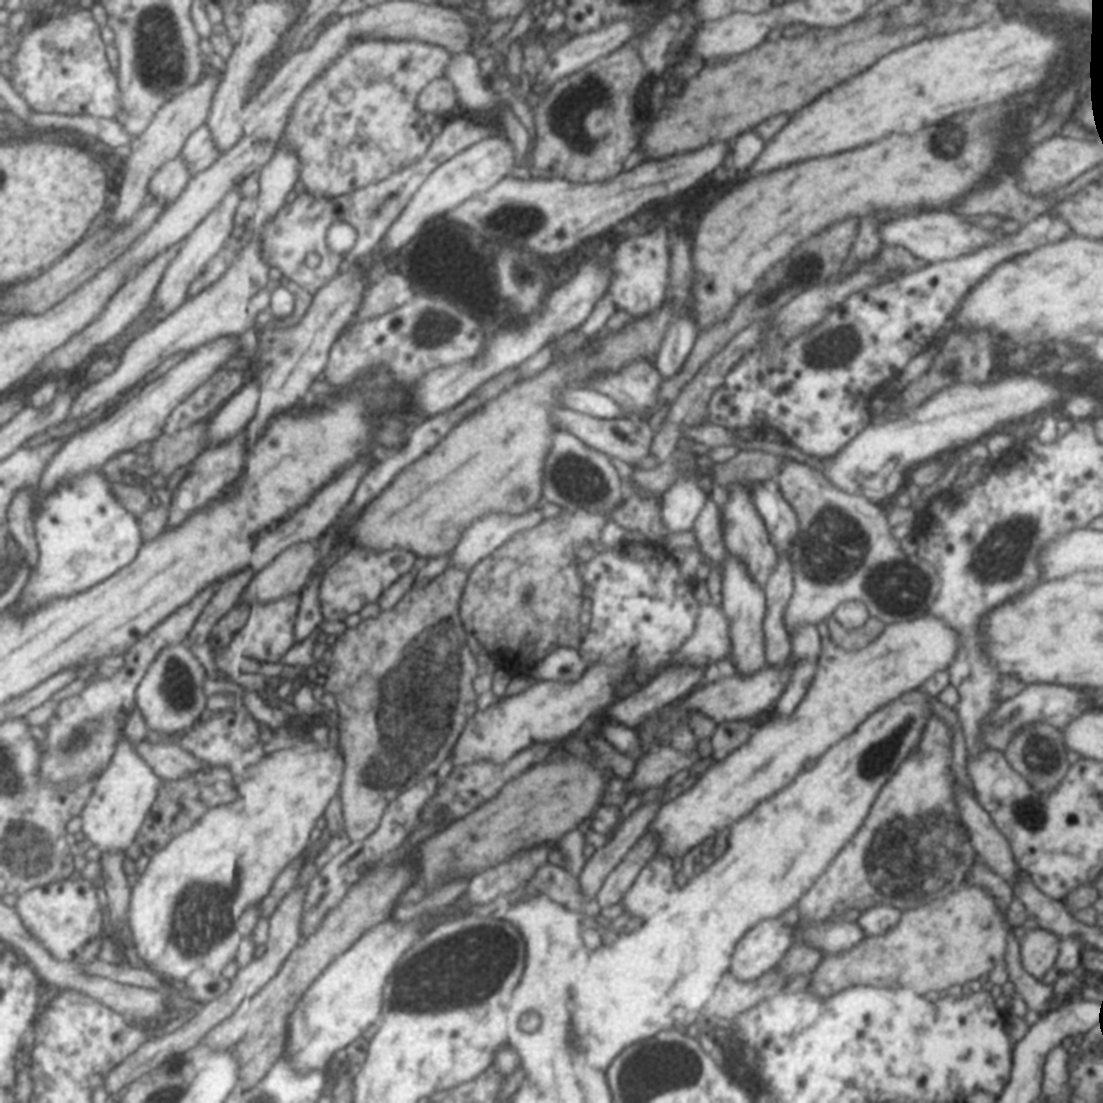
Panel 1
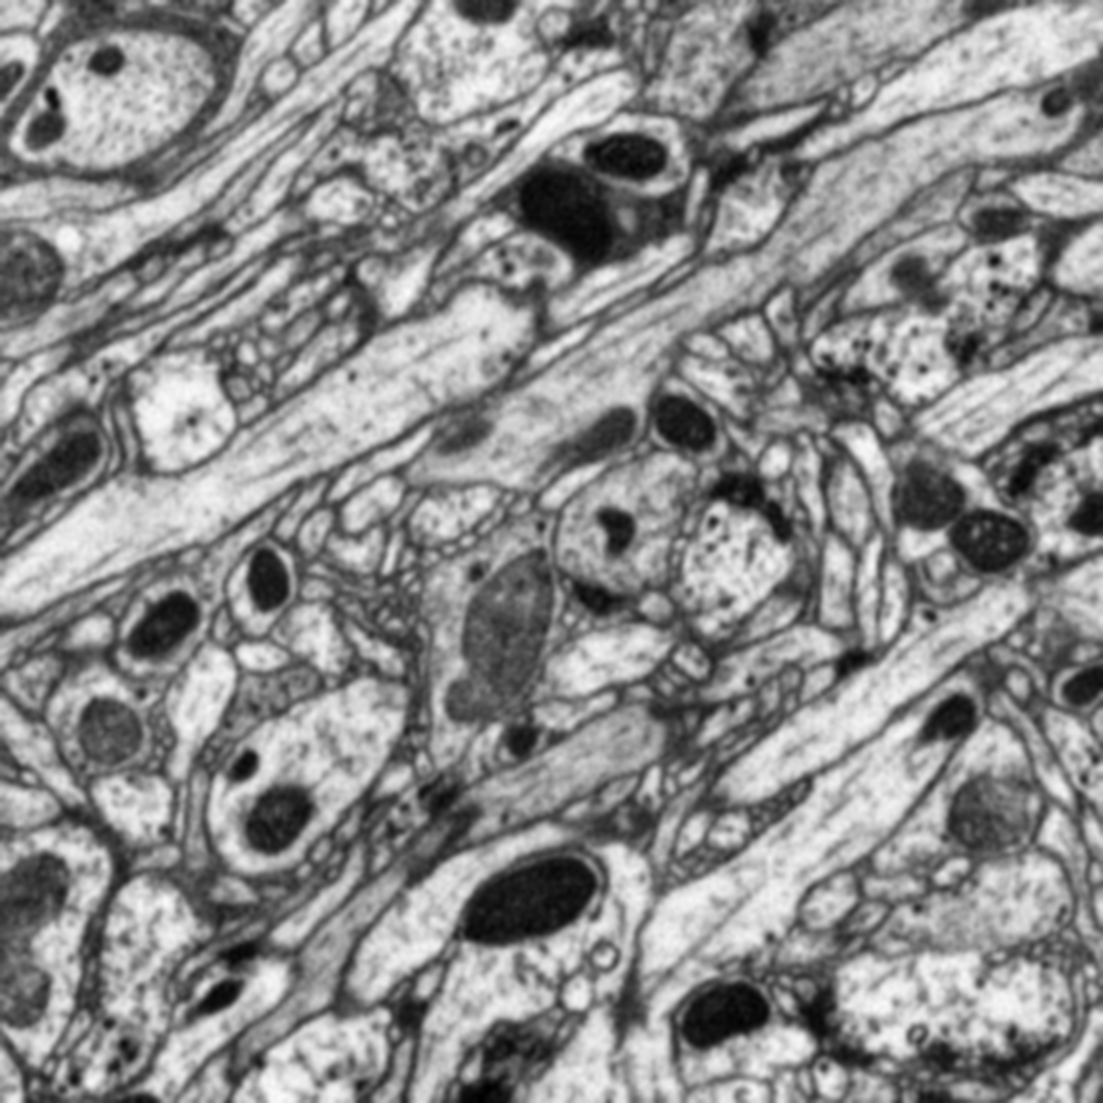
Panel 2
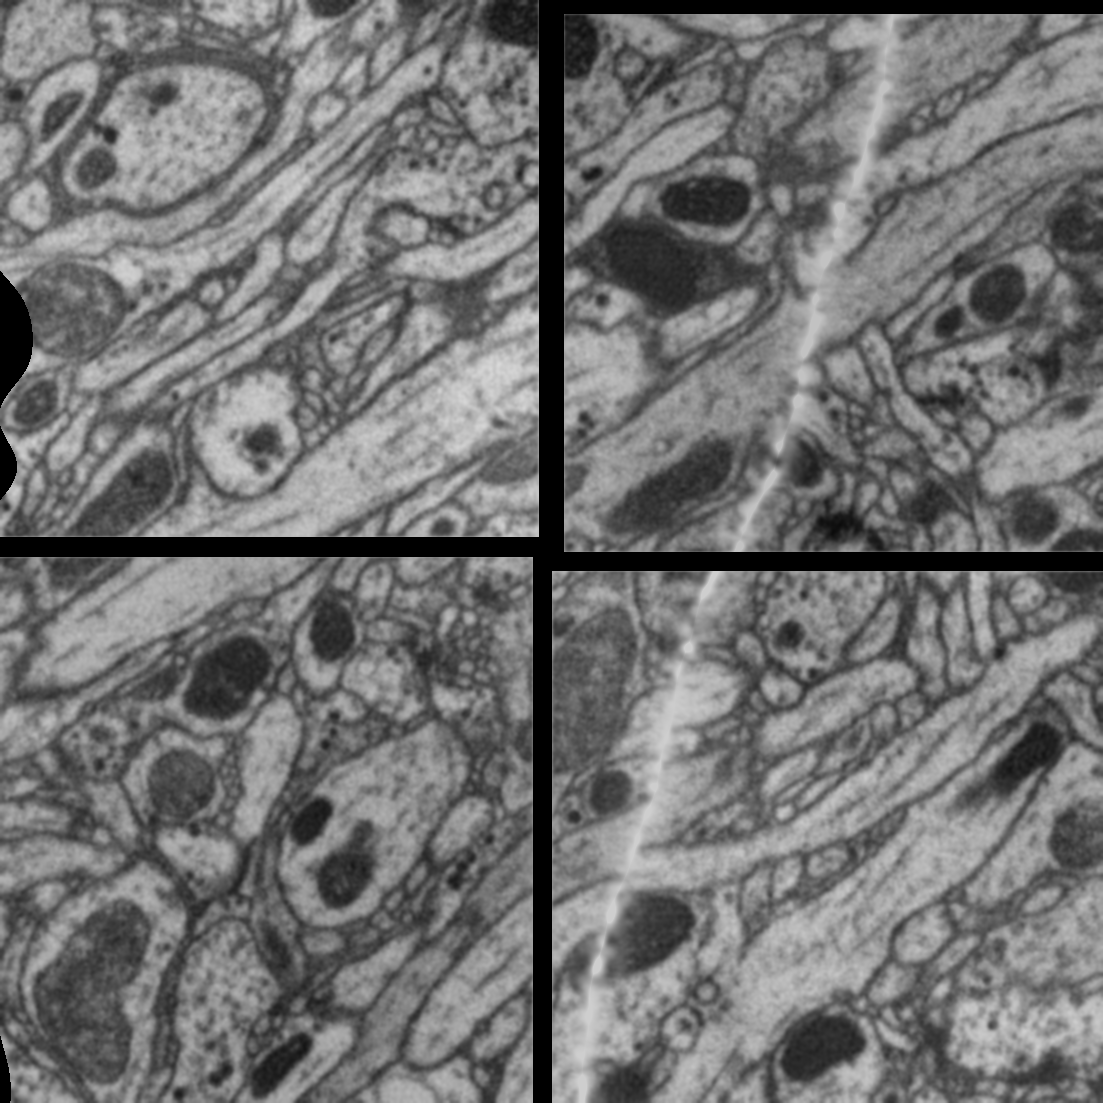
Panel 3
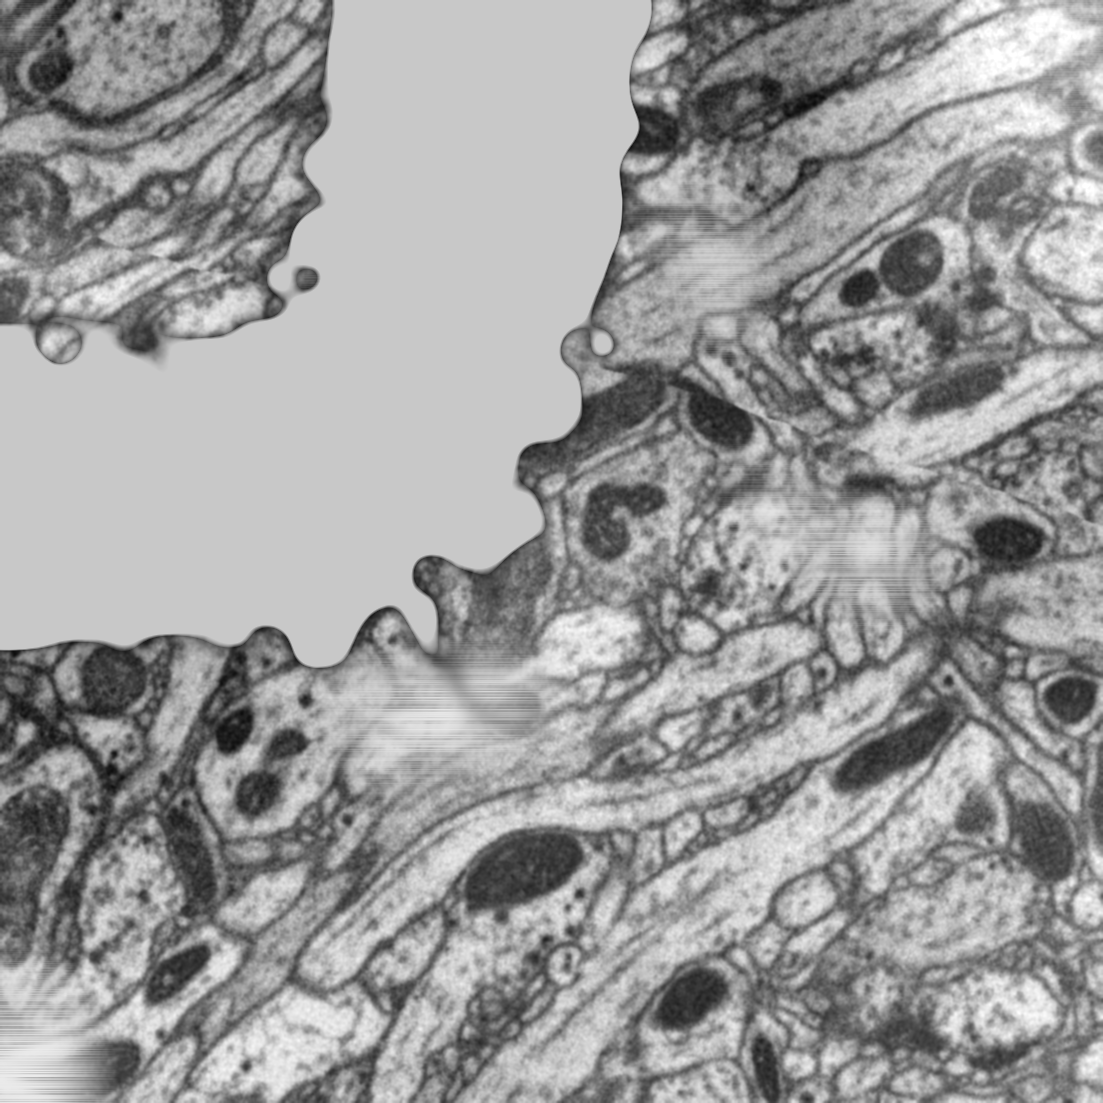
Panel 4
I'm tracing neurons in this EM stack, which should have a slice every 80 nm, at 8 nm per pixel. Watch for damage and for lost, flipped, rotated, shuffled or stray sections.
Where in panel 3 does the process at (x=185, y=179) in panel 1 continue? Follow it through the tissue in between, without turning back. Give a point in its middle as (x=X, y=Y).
(x=330, y=107)

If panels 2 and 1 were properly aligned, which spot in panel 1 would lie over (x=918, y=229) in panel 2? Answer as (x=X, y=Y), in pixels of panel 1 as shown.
(x=809, y=280)

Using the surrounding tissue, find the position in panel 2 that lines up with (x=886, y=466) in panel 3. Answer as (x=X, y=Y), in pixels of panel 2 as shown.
(x=790, y=443)

